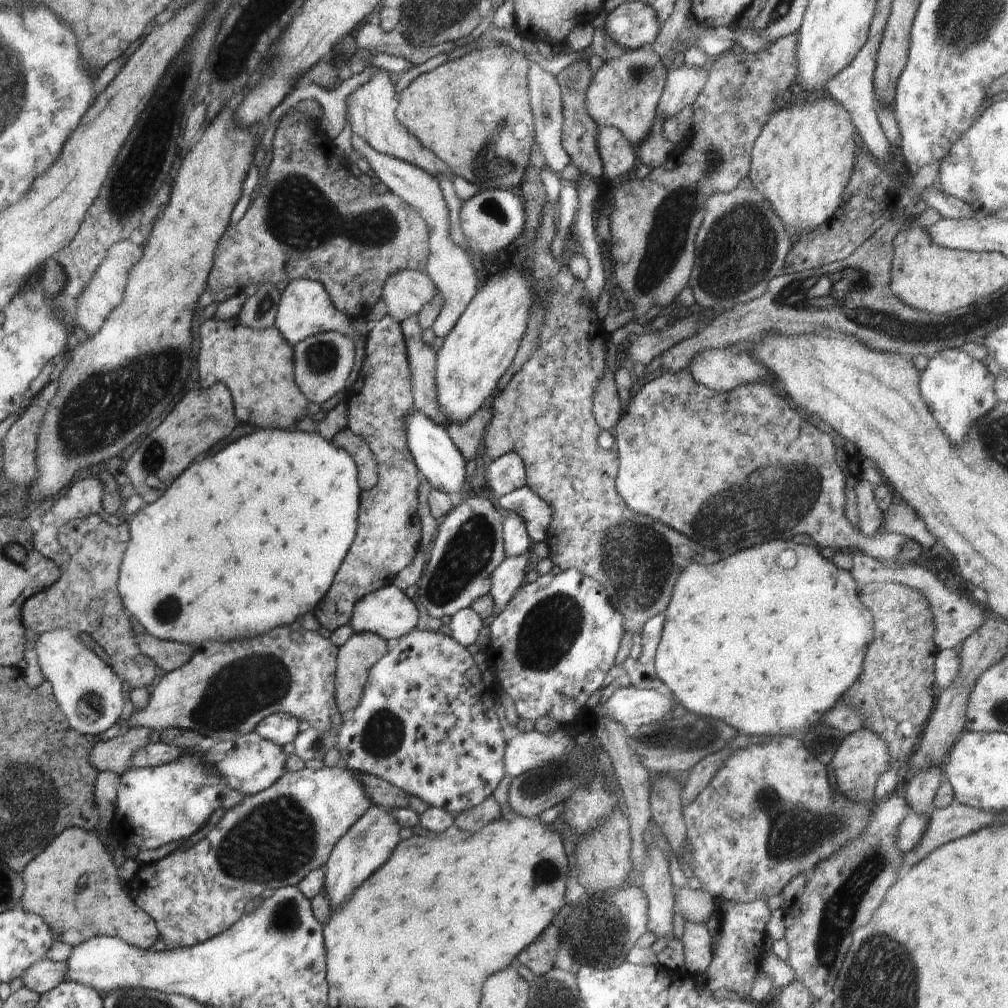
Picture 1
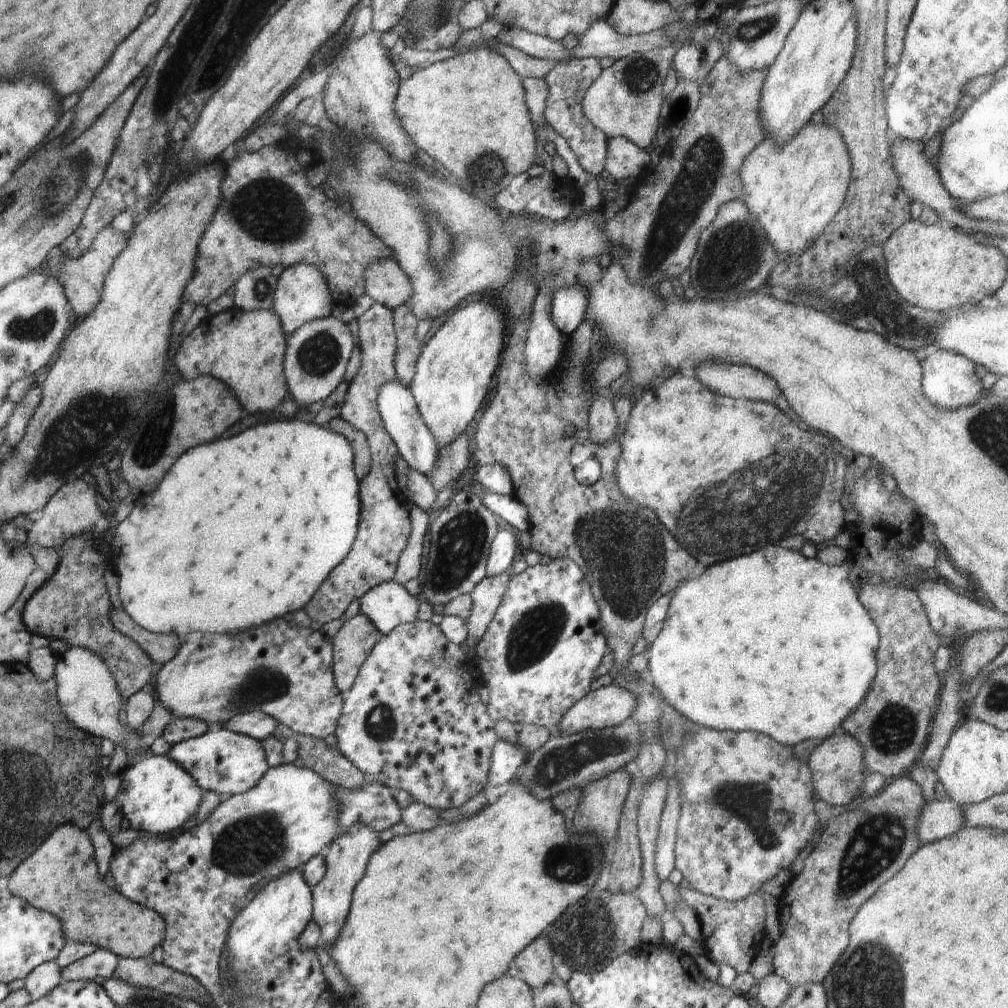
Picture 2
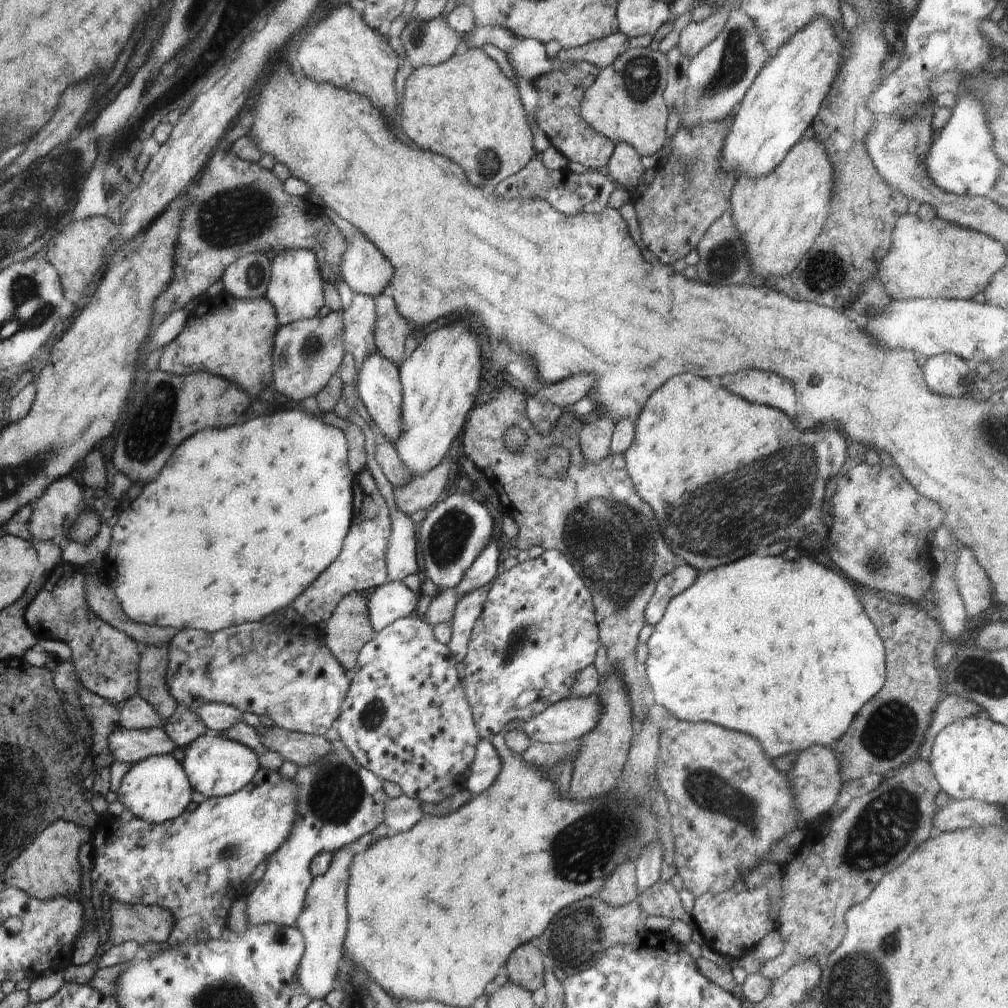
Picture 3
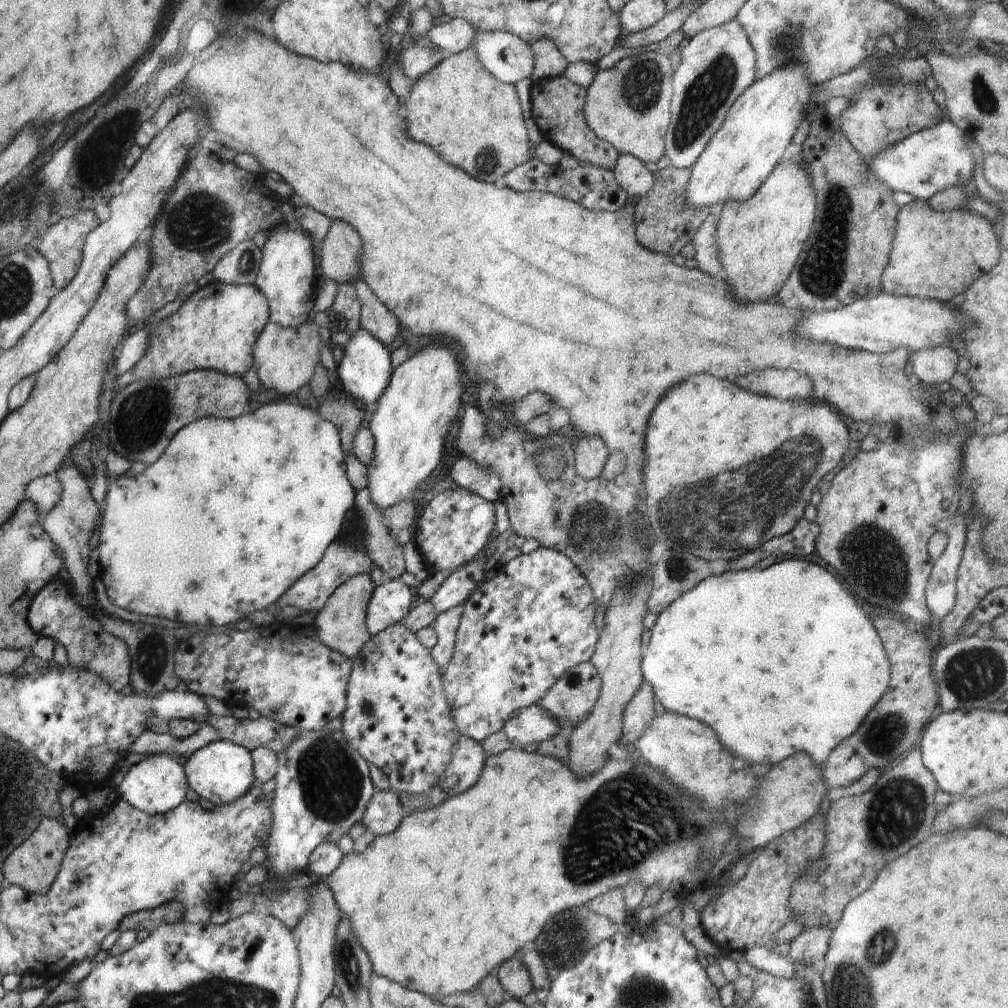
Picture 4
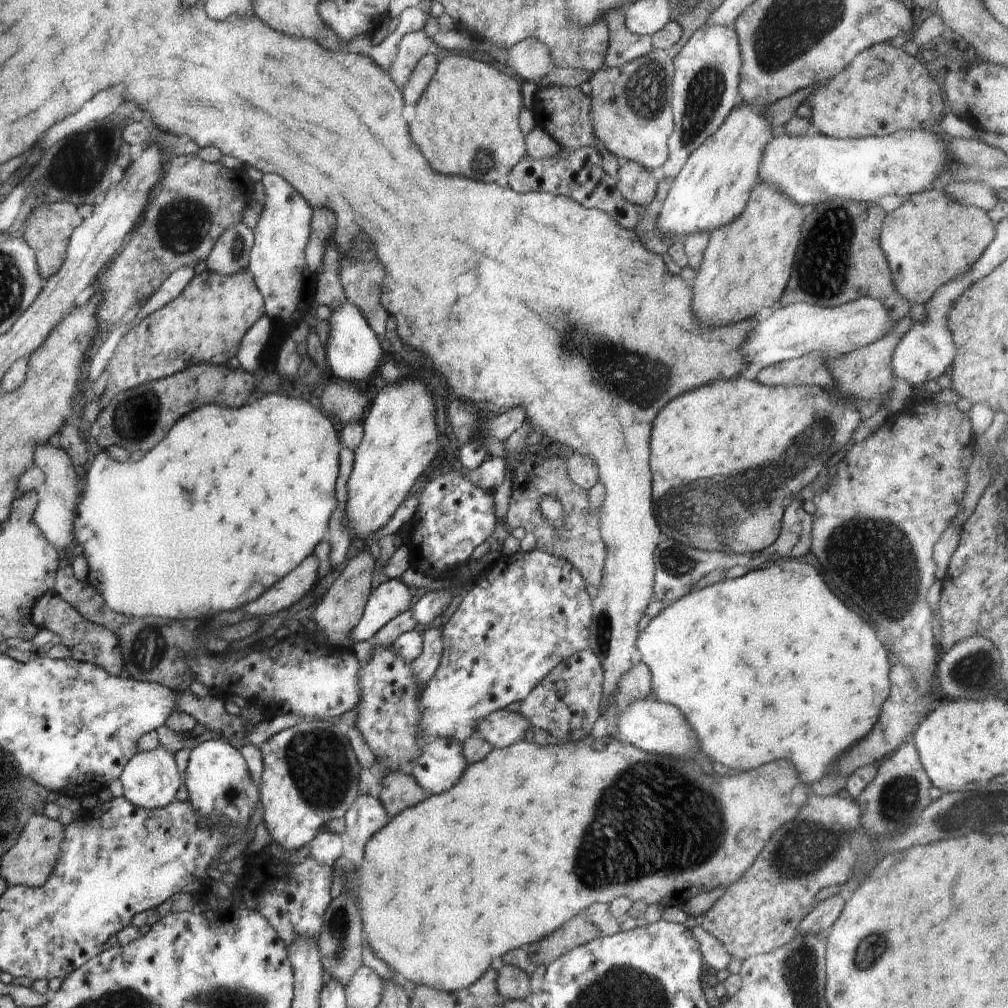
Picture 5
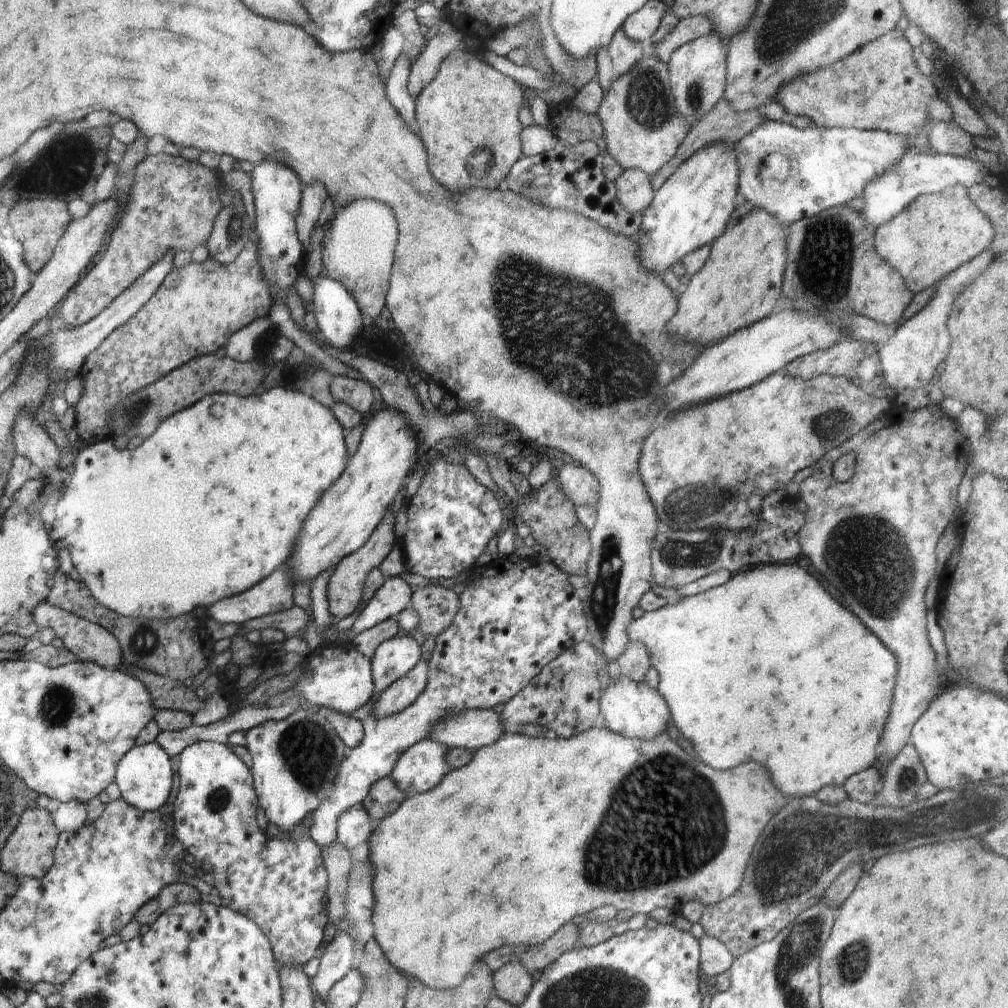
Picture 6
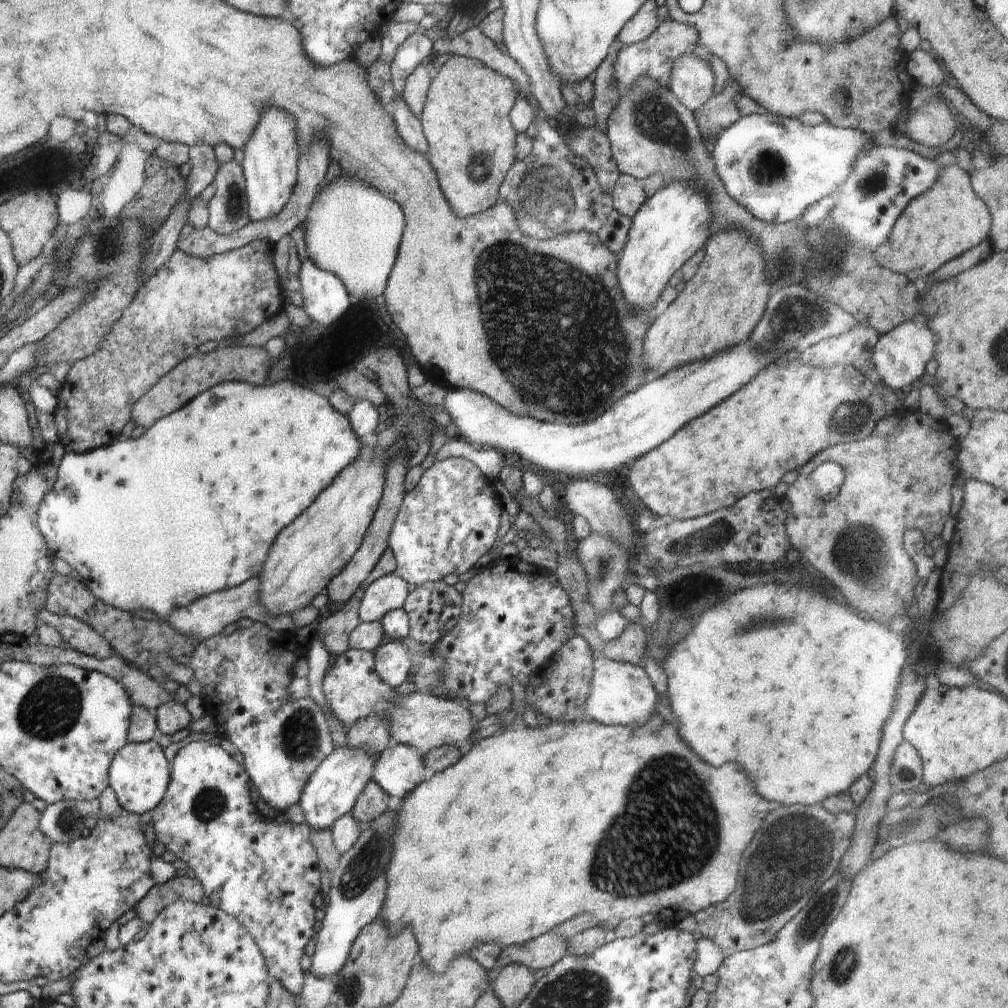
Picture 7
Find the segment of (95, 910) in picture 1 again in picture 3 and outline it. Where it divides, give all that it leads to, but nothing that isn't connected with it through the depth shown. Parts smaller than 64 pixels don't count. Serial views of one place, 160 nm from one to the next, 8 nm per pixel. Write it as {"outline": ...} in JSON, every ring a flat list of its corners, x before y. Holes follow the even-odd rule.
{"outline":[[59,820,53,822,46,830,24,849,24,852,16,857,8,865,4,873,3,881,6,887,16,887,26,891,32,898,40,900,69,897,70,899,82,898,80,892,80,862,78,862,78,850,84,842,89,842,90,832,88,827,79,824],[112,901,109,924,109,941,114,945,134,941,142,946,149,940,164,945,172,932,174,916,158,905]]}

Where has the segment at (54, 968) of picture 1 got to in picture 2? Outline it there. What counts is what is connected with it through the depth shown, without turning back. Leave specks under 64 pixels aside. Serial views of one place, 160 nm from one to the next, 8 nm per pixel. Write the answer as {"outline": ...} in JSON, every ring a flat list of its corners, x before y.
{"outline":[[99,948,60,969,60,978,64,982,93,981,96,976,108,978,115,974,117,964,117,955,108,949]]}

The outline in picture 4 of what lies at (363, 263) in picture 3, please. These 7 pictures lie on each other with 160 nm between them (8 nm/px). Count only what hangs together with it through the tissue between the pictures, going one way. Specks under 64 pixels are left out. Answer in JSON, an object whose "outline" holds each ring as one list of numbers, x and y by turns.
{"outline":[[332,221,331,228,321,243,320,266,323,276,332,278,338,283,352,283,356,278,361,277,361,258,362,244,354,228,346,222]]}

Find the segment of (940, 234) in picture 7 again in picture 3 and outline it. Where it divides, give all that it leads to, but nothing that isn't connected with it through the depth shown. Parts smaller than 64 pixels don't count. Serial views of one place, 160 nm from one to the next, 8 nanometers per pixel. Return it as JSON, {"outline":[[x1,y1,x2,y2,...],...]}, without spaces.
{"outline":[[904,213,892,230,892,246,878,267,879,281,894,301,912,298,974,298,994,272,1007,263,1007,247,981,232,948,224,937,216,929,221]]}

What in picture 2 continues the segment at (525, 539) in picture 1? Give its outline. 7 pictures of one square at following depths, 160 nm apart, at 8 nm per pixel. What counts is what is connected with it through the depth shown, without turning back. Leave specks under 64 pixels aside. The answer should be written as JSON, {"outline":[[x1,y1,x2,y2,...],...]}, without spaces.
{"outline":[[504,525,496,533,489,550,486,577,493,577,502,574,504,571,511,571,519,542,515,533,512,528]]}

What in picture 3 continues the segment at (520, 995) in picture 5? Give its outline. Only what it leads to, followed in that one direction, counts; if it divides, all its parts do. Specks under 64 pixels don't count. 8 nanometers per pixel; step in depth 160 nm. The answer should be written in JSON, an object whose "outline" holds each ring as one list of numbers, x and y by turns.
{"outline":[[531,942,515,948,505,964,509,982,523,986,533,993,544,984,545,967,542,964,543,952]]}

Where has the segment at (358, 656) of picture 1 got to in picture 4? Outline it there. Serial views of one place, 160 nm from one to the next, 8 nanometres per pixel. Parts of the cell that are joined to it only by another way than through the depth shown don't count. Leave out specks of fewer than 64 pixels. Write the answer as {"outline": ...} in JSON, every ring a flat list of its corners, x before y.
{"outline":[[362,573,353,576,331,594,330,600,315,616,314,627,318,636,332,650,338,651,349,659,354,660,371,637,365,620,367,619,367,606,375,587,370,574]]}

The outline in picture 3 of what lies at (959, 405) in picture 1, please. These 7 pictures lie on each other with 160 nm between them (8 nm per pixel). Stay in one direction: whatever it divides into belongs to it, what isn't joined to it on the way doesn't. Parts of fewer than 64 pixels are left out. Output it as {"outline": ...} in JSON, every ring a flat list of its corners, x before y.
{"outline":[[953,353,937,355,935,358,928,358,924,366,930,386,928,390,947,397,968,395,970,386,963,381,968,367,963,358]]}

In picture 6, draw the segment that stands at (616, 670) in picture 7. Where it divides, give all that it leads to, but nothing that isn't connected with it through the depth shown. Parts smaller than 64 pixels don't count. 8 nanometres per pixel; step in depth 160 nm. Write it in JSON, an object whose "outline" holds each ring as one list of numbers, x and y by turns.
{"outline":[[628,679,610,680,608,688,603,691,600,701,601,716,606,721,606,727,626,738,639,738,652,741,666,732,666,724,671,718,671,712,658,688,653,689,648,683,637,683]]}

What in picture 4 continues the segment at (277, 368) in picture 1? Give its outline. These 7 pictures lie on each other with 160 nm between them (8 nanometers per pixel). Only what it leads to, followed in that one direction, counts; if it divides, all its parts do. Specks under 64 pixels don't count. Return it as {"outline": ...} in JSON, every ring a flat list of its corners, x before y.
{"outline":[[212,282,197,292,193,292,180,306,179,310,163,320,151,320,143,325,151,328,151,347,138,361,134,374,140,378,167,379,194,369,214,369,221,373,243,377,254,364,254,345,270,321,270,303,254,285,228,285]]}

